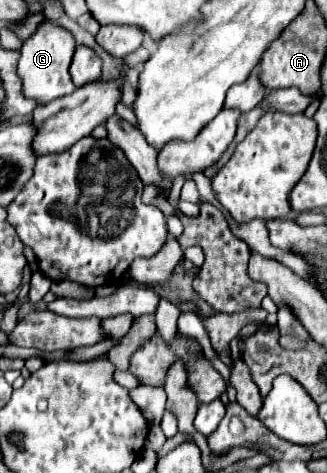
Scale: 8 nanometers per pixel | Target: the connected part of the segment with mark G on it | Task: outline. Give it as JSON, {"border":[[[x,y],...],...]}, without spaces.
{"border":[[[50,22],[42,24],[36,34],[32,34],[28,40],[24,40],[20,52],[20,62],[18,62],[18,76],[22,80],[22,92],[26,98],[38,102],[38,104],[48,104],[50,100],[54,98],[60,98],[60,96],[68,96],[74,92],[74,84],[72,84],[72,78],[70,78],[70,62],[72,62],[72,54],[74,54],[74,48],[76,48],[76,42],[74,42],[74,36],[60,28],[60,26],[54,26]]]}

